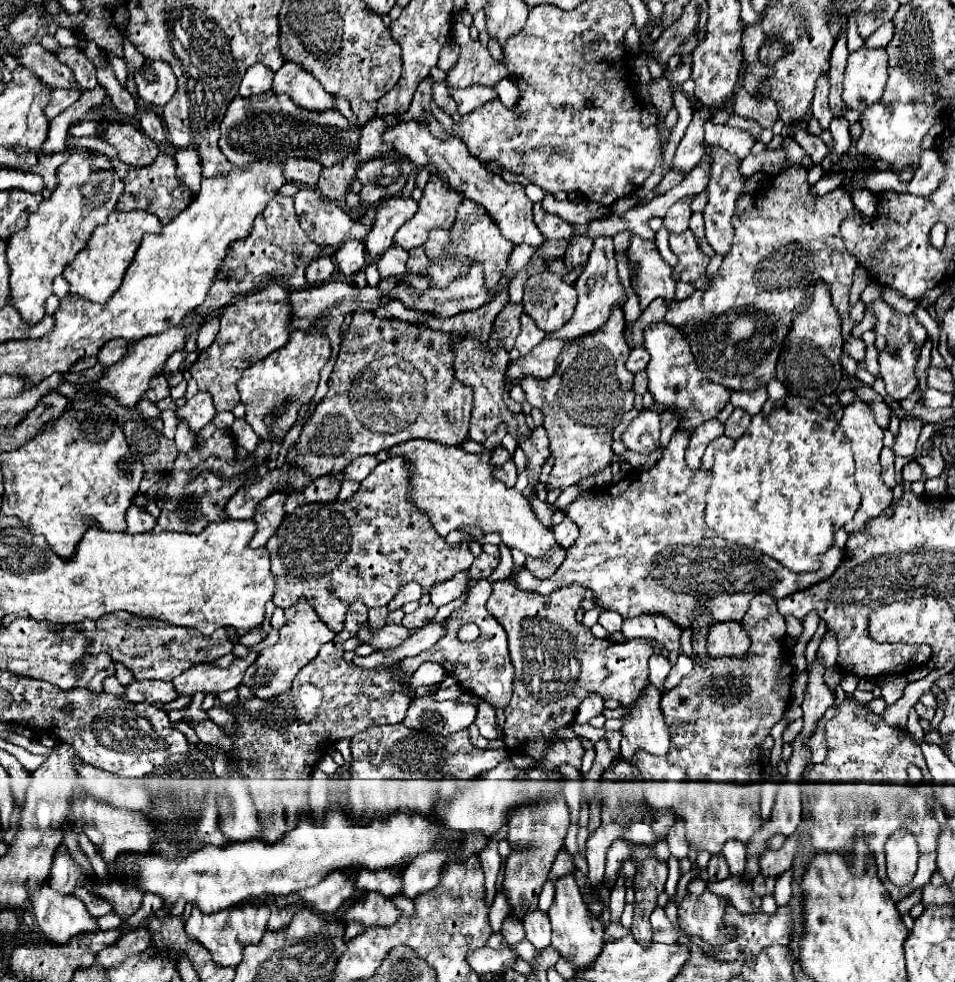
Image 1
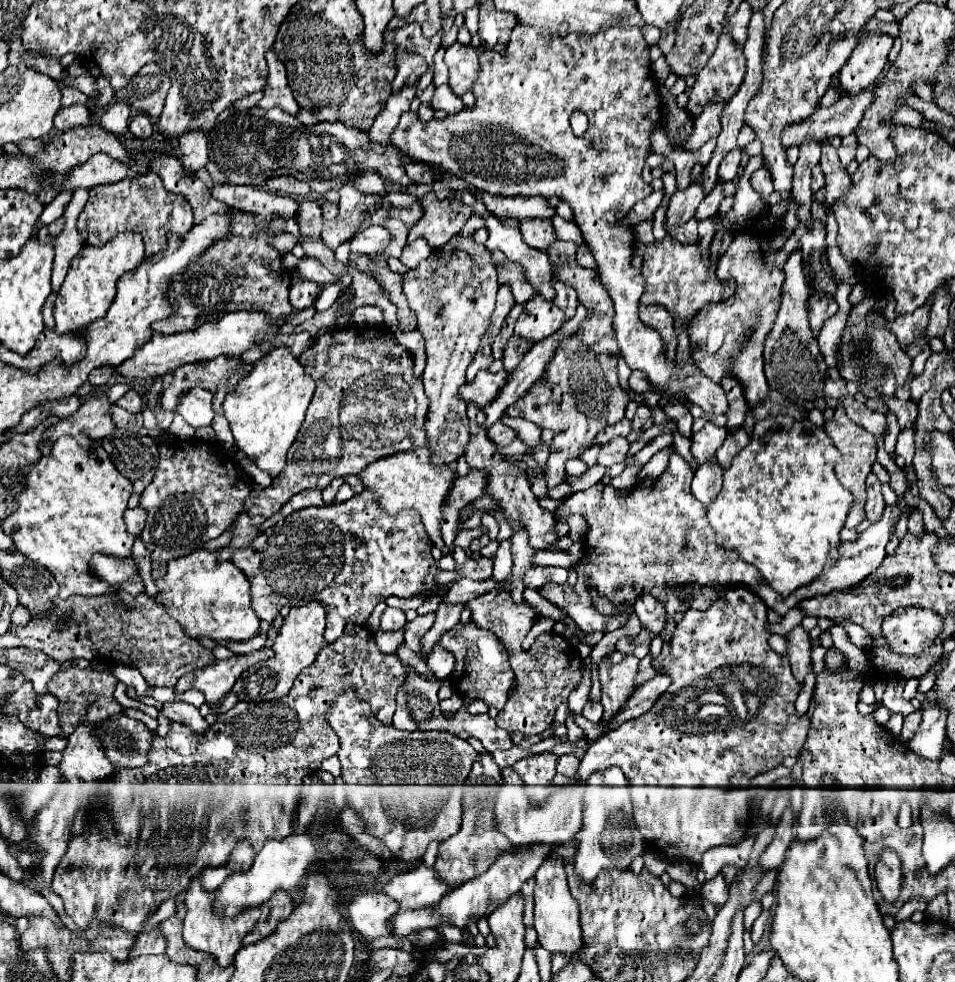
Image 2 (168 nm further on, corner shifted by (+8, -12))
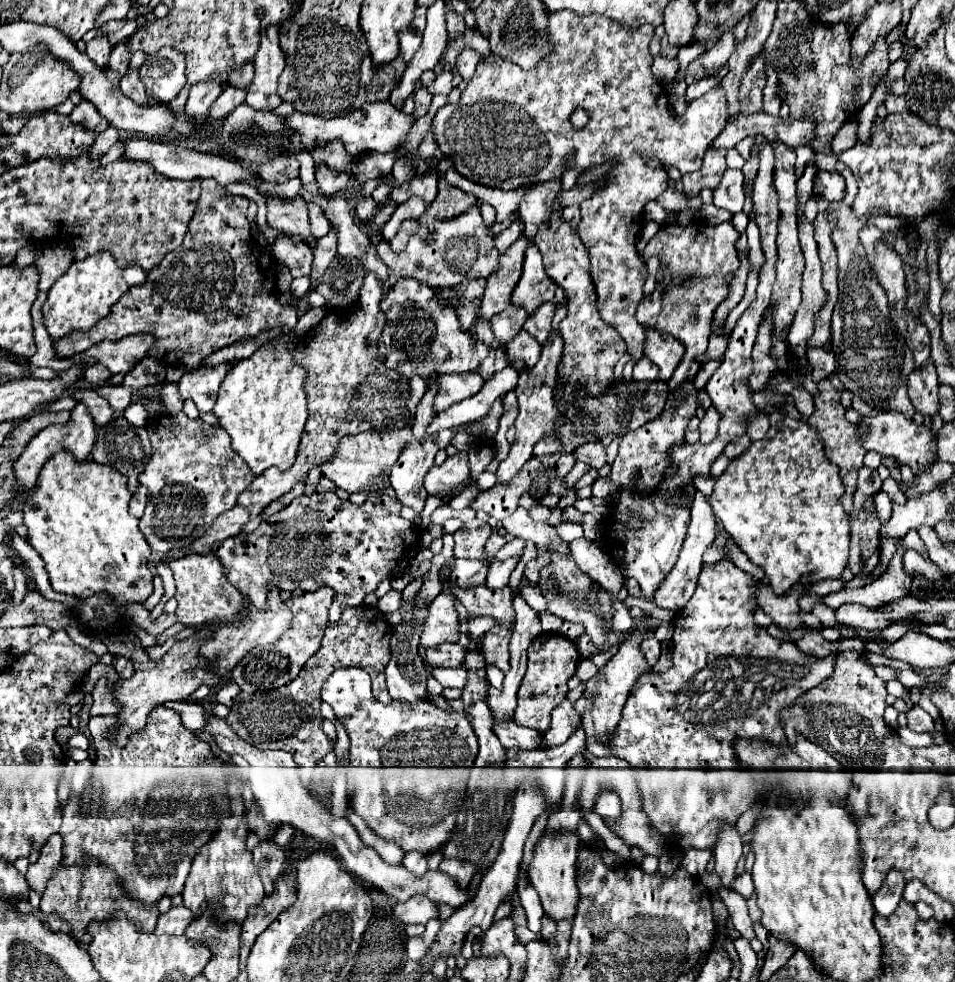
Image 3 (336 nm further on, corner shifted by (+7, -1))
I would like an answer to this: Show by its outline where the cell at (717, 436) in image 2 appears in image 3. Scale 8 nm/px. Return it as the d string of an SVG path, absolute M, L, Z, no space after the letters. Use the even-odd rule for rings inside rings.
M711 406L707 412L705 412L705 418L701 420L699 424L699 432L701 432L701 444L709 444L713 442L713 438L717 436L717 424L719 424L719 414L715 410L715 406Z

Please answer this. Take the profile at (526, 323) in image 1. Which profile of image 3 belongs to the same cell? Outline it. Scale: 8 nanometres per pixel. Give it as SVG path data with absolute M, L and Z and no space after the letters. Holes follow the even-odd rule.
M521 330L509 344L505 344L505 354L507 354L507 362L519 360L527 366L535 366L541 354L541 344L525 330Z

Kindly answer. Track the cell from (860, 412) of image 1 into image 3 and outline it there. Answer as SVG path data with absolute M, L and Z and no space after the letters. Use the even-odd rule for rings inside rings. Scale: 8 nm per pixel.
M821 380L817 386L819 386L819 392L821 392L821 394L815 398L815 412L811 414L809 424L817 426L819 436L821 436L821 440L823 440L823 444L825 444L825 454L827 454L827 458L829 458L833 464L841 466L843 482L845 482L845 494L843 494L843 498L841 498L841 504L843 504L845 512L851 514L851 508L853 508L853 506L851 506L851 504L853 504L853 492L855 492L855 486L857 486L857 472L859 472L859 468L863 466L863 458L865 458L867 450L861 446L861 442L857 442L857 424L853 424L853 422L849 422L849 420L845 418L847 408L841 404L839 392L831 386L829 380Z

